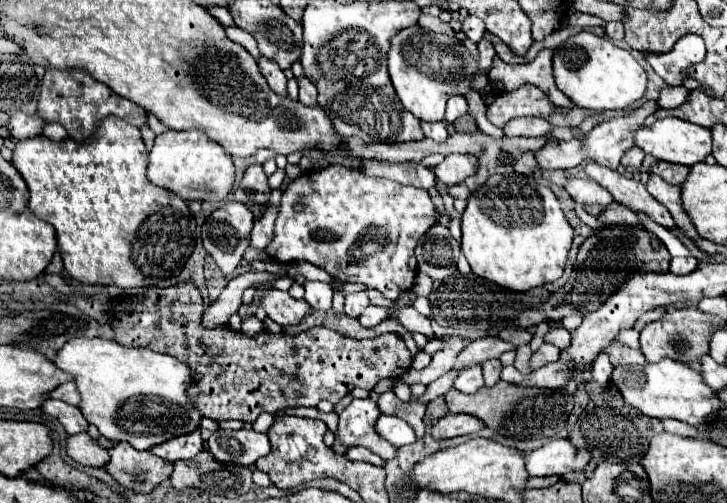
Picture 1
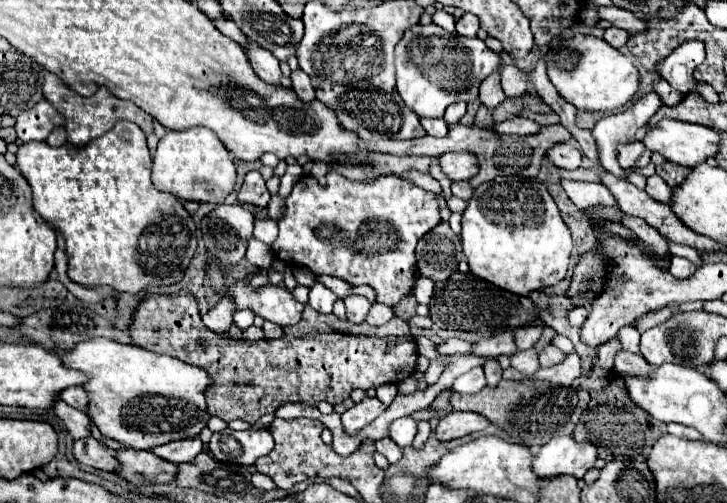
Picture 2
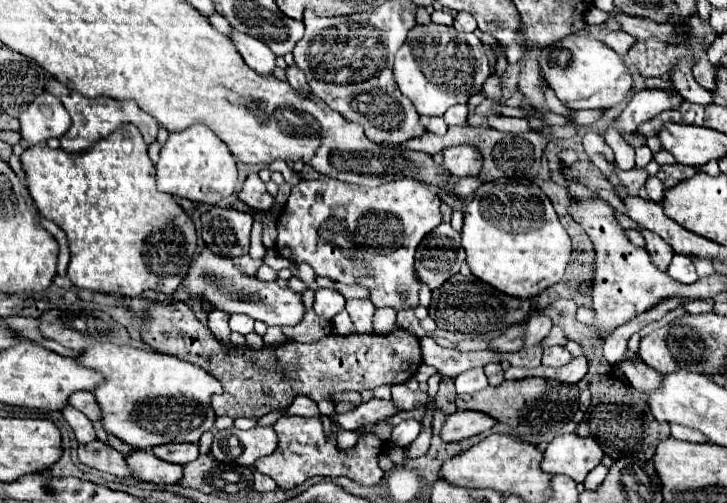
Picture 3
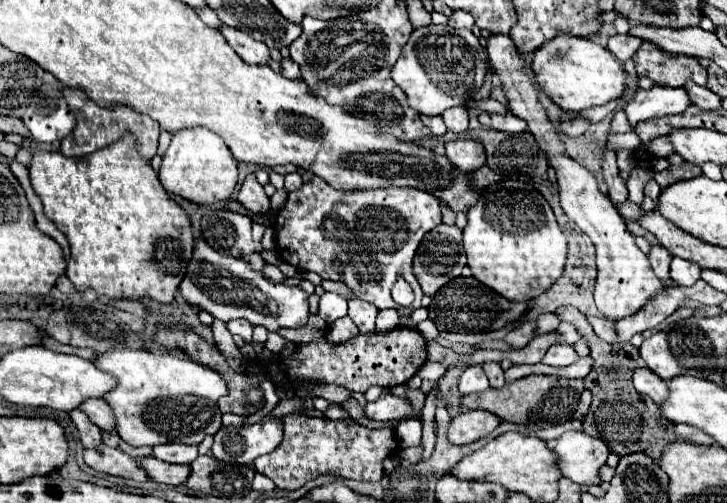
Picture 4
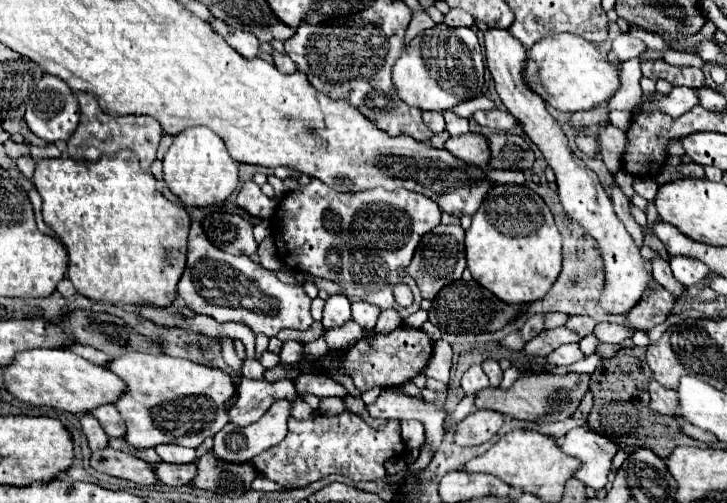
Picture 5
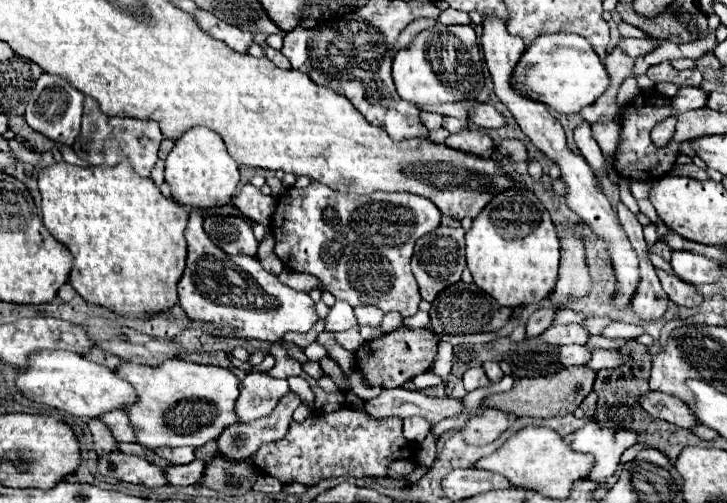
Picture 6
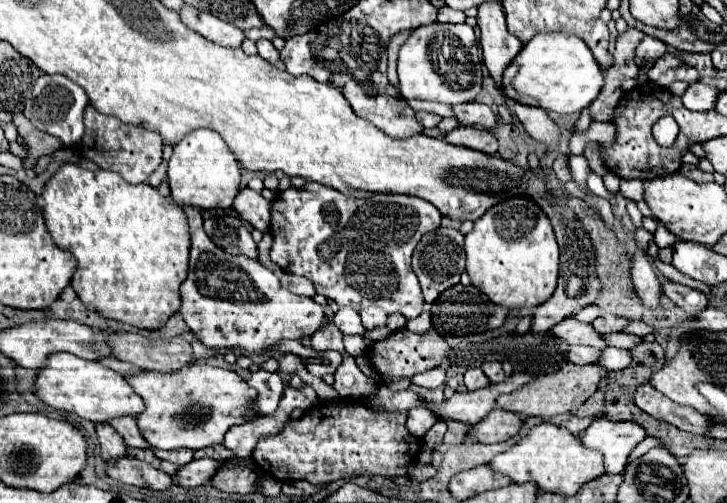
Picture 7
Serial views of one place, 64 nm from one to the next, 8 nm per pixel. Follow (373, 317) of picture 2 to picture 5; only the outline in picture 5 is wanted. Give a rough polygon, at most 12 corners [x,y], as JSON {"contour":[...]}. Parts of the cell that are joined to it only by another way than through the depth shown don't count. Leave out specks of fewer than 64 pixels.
{"contour":[[384,310],[376,332],[392,332],[402,324],[396,310]]}

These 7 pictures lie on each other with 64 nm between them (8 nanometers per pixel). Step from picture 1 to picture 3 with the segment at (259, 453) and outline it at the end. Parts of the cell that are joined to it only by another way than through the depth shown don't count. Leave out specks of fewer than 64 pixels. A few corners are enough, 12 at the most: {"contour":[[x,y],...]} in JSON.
{"contour":[[272,426],[214,432],[212,456],[252,466],[276,450]]}

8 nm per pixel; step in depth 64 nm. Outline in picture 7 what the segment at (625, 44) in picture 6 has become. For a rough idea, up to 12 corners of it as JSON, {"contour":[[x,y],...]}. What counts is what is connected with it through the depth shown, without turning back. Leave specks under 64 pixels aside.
{"contour":[[646,36],[636,48],[636,56],[658,60],[668,46]]}

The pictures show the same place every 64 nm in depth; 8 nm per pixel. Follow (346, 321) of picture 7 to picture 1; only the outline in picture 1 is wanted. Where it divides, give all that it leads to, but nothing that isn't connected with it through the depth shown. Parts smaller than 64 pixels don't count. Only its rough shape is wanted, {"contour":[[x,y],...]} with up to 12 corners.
{"contour":[[306,282],[304,300],[314,310],[330,310],[334,290],[326,282]]}

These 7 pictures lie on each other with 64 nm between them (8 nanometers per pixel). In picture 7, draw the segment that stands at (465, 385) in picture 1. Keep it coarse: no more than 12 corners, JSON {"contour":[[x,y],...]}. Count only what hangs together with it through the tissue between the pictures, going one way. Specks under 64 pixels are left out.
{"contour":[[470,368],[464,374],[468,390],[480,390],[490,384],[480,368]]}

